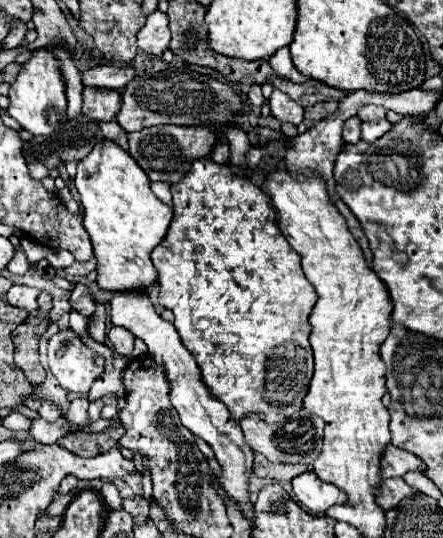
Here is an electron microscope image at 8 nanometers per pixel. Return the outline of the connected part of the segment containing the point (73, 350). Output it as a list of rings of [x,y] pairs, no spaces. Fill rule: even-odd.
[[[71,329],[59,331],[49,339],[47,357],[51,373],[57,377],[59,385],[65,391],[87,393],[91,383],[105,369],[105,359],[95,351],[87,349]],[[61,343],[65,343],[65,349],[61,355],[57,355]]]

